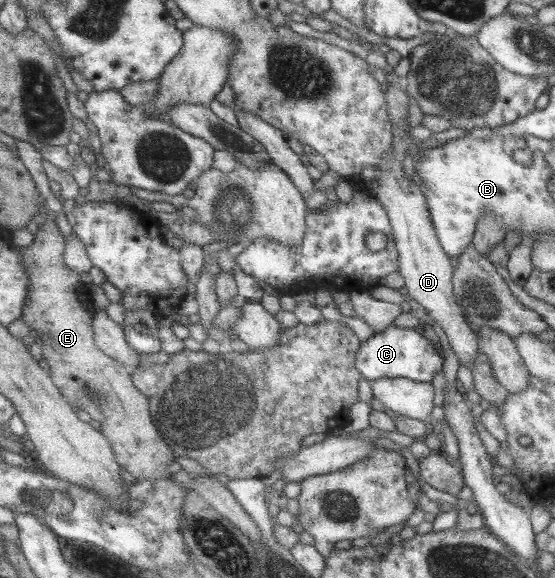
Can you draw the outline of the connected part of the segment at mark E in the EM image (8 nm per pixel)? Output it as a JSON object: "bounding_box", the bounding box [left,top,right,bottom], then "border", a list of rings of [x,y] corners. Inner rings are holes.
{"bounding_box":[20,217,178,480],"border":[[[52,217],[34,236],[30,246],[20,247],[24,267],[31,279],[27,302],[21,320],[25,320],[41,341],[42,353],[51,377],[70,404],[89,413],[100,423],[100,429],[111,441],[117,460],[137,480],[172,480],[170,464],[178,456],[167,443],[151,413],[151,404],[133,381],[133,372],[119,360],[108,356],[96,344],[93,325],[95,309],[89,285],[80,280],[80,273],[72,270],[64,260],[67,237],[60,232]]]}

